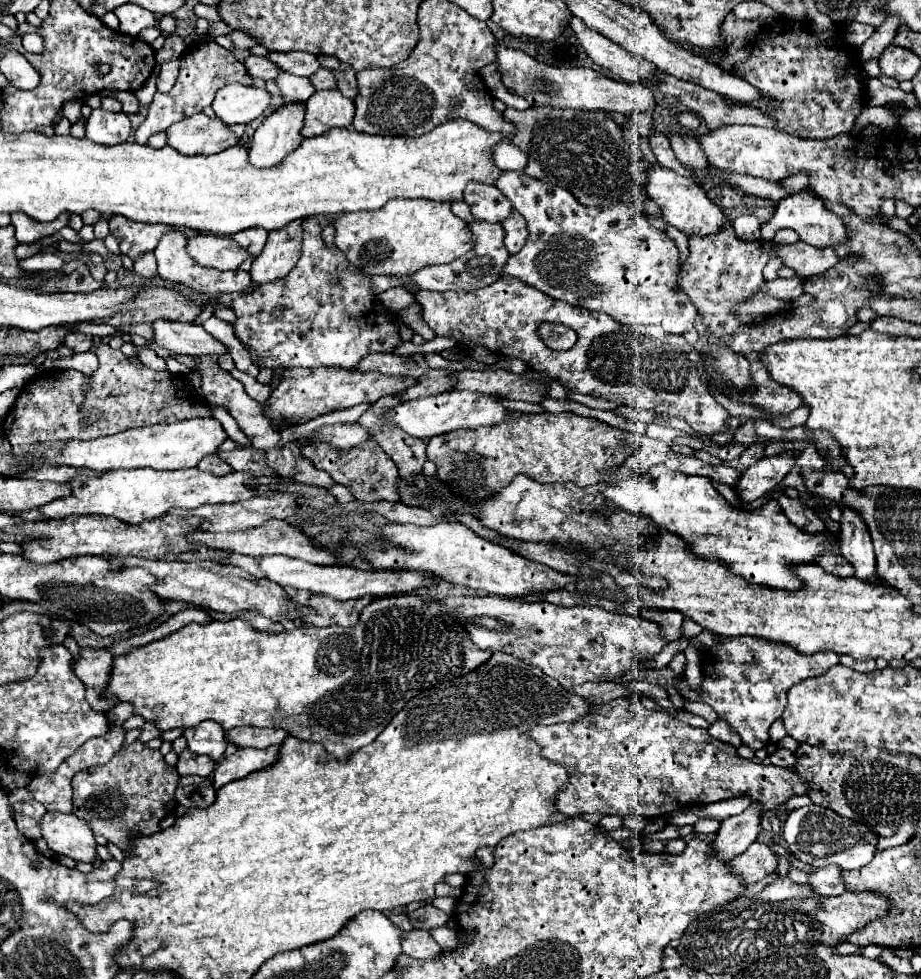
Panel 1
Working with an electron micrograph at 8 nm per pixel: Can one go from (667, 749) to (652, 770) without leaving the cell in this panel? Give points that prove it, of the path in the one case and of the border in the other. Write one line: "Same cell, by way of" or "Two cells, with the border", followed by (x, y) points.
Same cell, by way of (652, 768)

